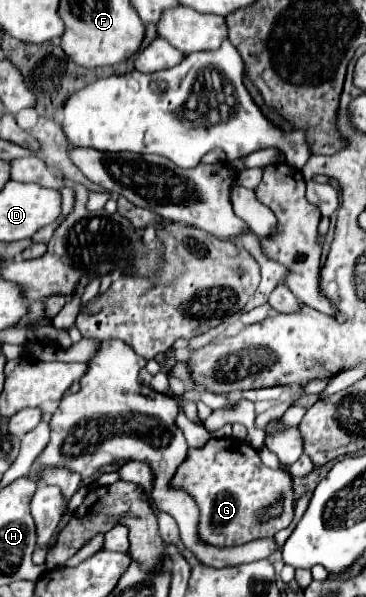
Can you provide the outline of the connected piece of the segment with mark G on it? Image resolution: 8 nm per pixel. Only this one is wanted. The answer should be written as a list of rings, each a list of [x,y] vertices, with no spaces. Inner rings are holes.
[[[231,437],[211,439],[201,449],[189,449],[187,461],[179,465],[169,485],[173,489],[185,491],[195,499],[199,507],[197,533],[201,541],[213,547],[233,547],[245,545],[259,537],[273,537],[293,519],[291,477],[279,469],[265,467],[251,445]],[[277,499],[283,499],[283,515],[269,519],[267,523],[259,523],[257,511],[269,507]]]

